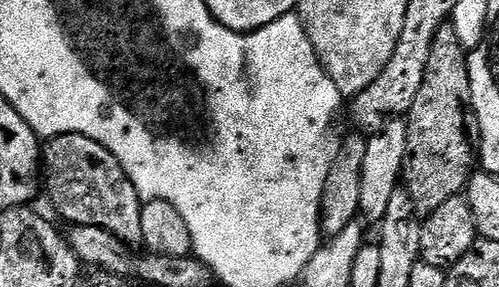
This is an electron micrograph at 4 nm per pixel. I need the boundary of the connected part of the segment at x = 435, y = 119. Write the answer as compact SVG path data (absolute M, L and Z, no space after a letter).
M451 22L443 24L438 34L434 34L430 62L426 62L426 78L422 78L418 98L414 98L414 106L406 113L408 129L402 184L421 218L434 214L449 198L461 195L478 168L478 129L472 109L468 57Z

